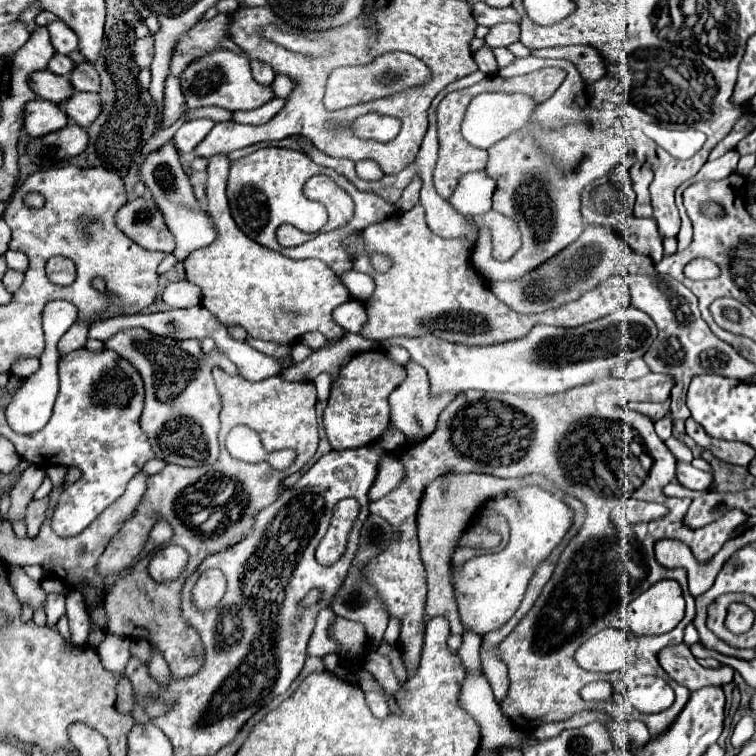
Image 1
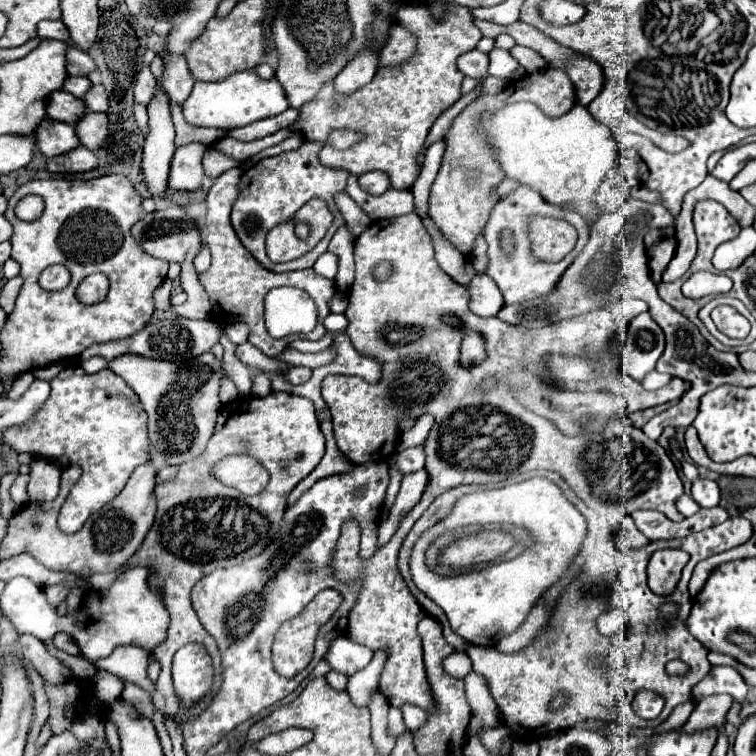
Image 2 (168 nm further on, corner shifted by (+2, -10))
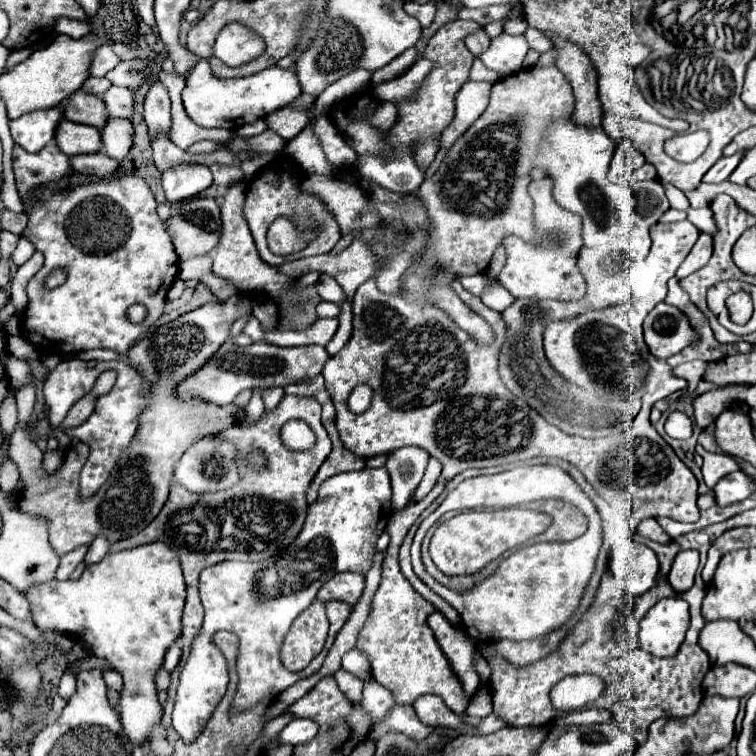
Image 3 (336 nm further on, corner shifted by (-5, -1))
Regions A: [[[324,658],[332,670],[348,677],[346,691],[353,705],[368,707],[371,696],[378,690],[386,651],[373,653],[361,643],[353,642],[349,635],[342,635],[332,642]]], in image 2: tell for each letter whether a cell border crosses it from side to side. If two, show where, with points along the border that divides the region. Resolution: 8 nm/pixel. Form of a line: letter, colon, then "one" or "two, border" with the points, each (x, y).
A: two, border (374, 653), (363, 669), (348, 677)

